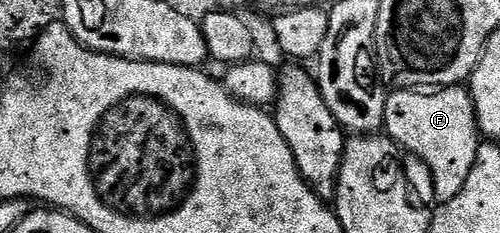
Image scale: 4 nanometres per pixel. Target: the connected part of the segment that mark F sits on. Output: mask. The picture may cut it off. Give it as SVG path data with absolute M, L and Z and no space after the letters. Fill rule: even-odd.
M461 86L437 88L432 92L418 92L415 90L398 90L390 93L385 100L384 133L394 140L402 151L410 155L417 155L425 162L434 178L434 190L437 202L444 204L455 200L467 184L467 176L471 176L471 168L477 159L479 145L479 131L477 129L477 113L473 107L473 97L468 89Z

